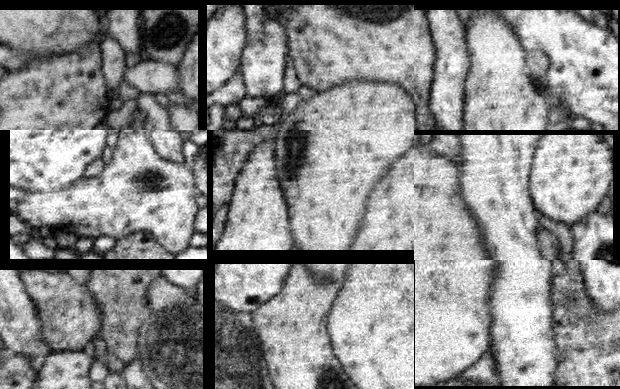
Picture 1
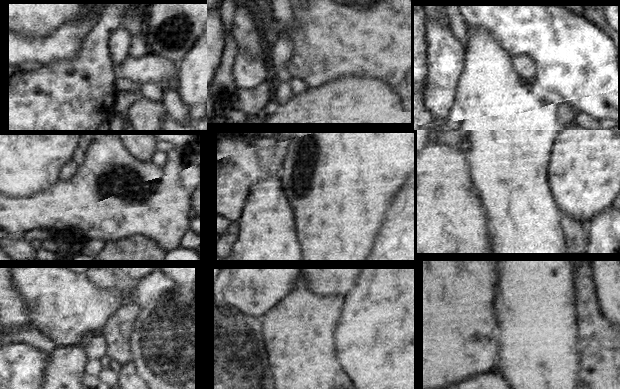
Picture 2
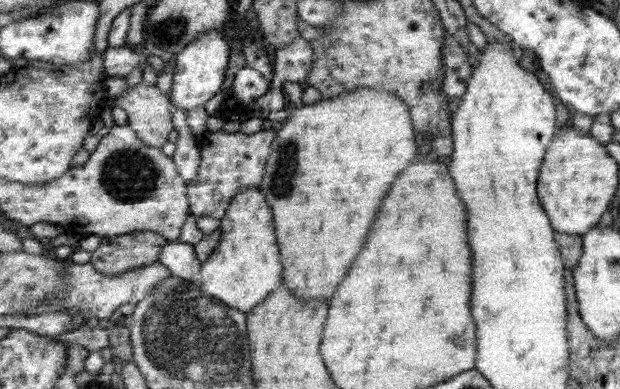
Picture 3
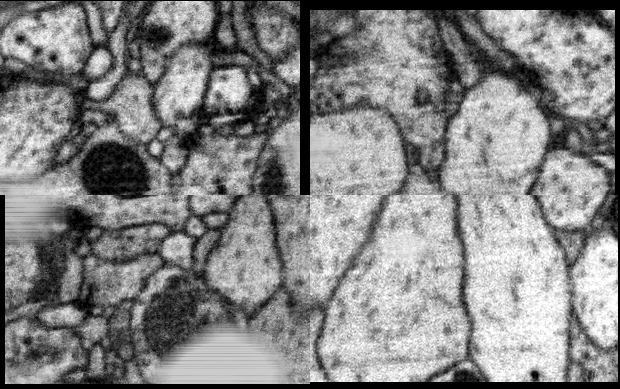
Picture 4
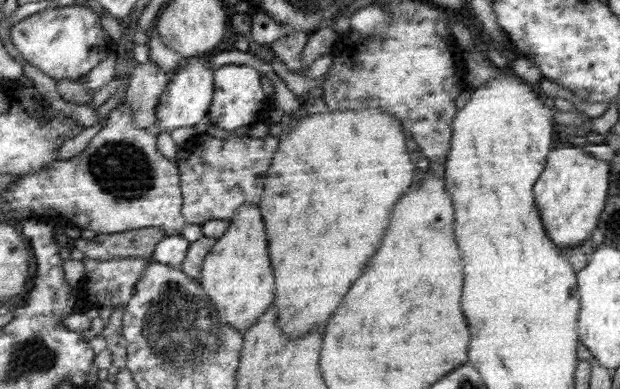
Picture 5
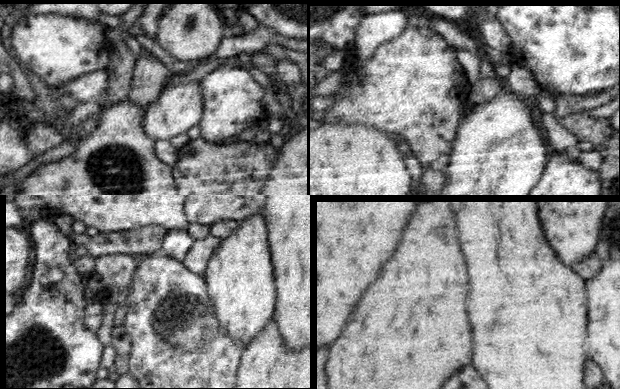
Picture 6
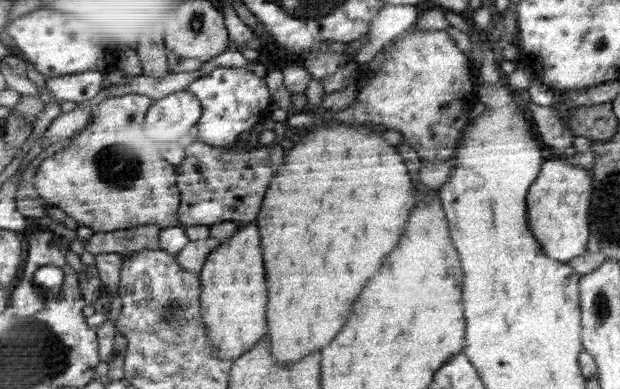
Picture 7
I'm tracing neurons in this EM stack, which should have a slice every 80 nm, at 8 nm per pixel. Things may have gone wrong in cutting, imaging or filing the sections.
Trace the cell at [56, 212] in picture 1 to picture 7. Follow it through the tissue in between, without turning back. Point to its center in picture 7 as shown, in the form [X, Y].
[112, 178]

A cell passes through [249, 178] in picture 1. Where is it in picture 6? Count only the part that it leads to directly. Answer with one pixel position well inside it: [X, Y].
[240, 281]

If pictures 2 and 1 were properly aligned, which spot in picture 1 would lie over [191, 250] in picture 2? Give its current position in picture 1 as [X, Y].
[199, 247]

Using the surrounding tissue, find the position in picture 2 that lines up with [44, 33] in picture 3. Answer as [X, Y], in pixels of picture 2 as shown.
[44, 39]

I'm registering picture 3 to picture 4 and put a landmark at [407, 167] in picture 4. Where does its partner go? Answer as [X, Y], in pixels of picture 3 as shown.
[413, 157]

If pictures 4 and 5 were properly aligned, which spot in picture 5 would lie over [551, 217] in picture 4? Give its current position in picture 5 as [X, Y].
[554, 224]

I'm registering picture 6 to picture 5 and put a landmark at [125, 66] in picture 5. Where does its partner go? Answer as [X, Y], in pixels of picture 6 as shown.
[121, 69]

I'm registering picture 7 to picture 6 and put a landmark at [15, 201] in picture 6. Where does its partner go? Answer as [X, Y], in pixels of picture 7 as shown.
[10, 202]

